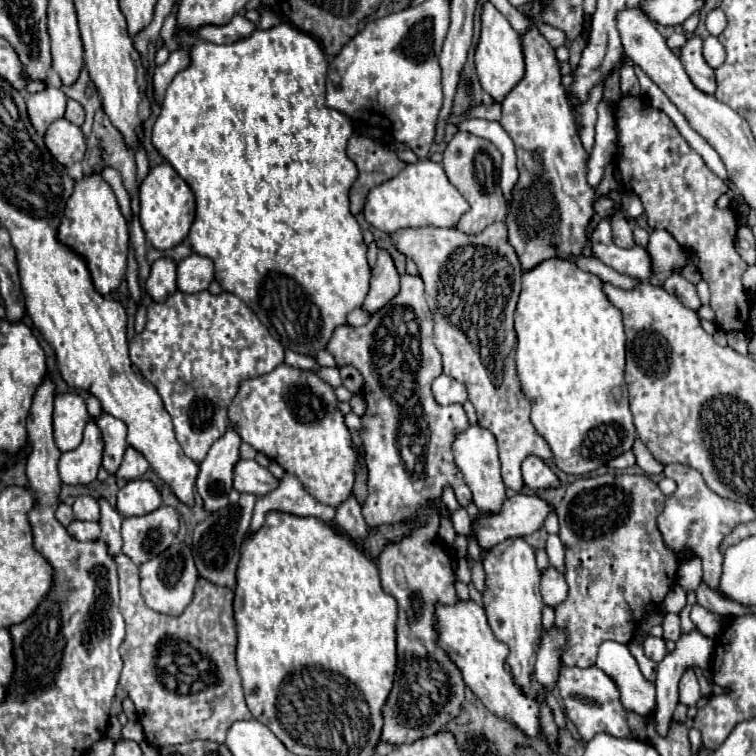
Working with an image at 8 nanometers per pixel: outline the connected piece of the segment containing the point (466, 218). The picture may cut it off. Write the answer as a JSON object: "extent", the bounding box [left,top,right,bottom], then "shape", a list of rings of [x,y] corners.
{"extent":[444,131,506,235],"shape":[[[458,131],[454,139],[444,149],[444,171],[450,183],[462,193],[462,197],[470,203],[470,209],[460,217],[460,221],[454,225],[454,229],[460,229],[466,235],[478,235],[488,225],[496,221],[504,221],[506,217],[506,201],[500,189],[500,163],[502,155],[500,151],[486,139],[474,137],[470,133]]]}

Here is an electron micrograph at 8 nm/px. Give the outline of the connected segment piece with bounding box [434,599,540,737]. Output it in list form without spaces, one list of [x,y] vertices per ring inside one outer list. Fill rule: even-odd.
[[[458,599],[456,605],[436,605],[434,609],[434,629],[438,633],[438,647],[448,653],[454,665],[460,669],[464,683],[474,691],[474,695],[500,717],[506,717],[516,727],[520,727],[526,735],[538,737],[538,701],[534,697],[522,697],[518,693],[518,685],[504,669],[506,661],[506,645],[502,645],[492,633],[486,621],[486,613],[472,599]]]

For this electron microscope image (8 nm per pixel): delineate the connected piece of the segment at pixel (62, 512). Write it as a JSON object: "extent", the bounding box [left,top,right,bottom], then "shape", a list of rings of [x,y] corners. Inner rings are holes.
{"extent":[56,503,74,527],"shape":[[[60,503],[60,505],[58,505],[58,509],[56,509],[56,519],[58,519],[58,521],[64,525],[64,527],[68,527],[68,525],[74,521],[72,507],[68,507],[68,505]]]}

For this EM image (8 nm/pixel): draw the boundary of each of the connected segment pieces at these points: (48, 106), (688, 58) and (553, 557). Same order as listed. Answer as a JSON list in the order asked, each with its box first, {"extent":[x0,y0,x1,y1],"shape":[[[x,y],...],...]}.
[{"extent":[26,87,66,135],"shape":[[[46,87],[40,93],[28,95],[26,105],[28,105],[28,117],[30,117],[32,125],[34,125],[34,129],[40,135],[44,135],[44,131],[50,127],[50,123],[64,117],[66,95],[62,93],[62,89]]]},{"extent":[680,35,716,95],"shape":[[[692,35],[690,41],[686,41],[686,45],[682,47],[682,53],[680,53],[680,61],[682,61],[690,81],[694,83],[694,87],[708,95],[714,95],[714,91],[716,91],[714,69],[702,57],[702,39],[698,35]]]},{"extent":[546,535,565,573],"shape":[[[548,535],[548,541],[546,541],[546,553],[548,553],[550,565],[558,569],[561,573],[564,573],[565,549],[558,535]]]}]

